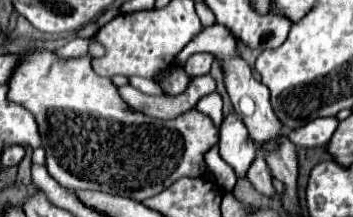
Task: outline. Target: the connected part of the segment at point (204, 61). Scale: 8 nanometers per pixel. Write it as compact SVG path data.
M207 52L193 54L193 56L185 62L185 72L191 77L208 74L213 62L215 62L215 56L211 56L211 54L207 54Z

